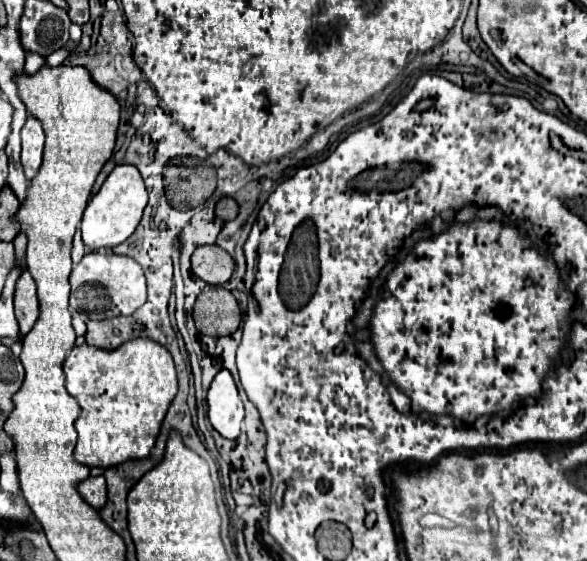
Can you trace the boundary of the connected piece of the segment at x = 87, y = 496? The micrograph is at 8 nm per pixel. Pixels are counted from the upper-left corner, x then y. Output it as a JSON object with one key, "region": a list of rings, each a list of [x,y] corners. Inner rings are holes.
{"region":[[[97,476],[97,478],[87,478],[87,482],[79,484],[79,494],[83,496],[83,500],[87,504],[91,504],[93,508],[101,510],[107,502],[107,488],[105,488],[105,478]]]}

